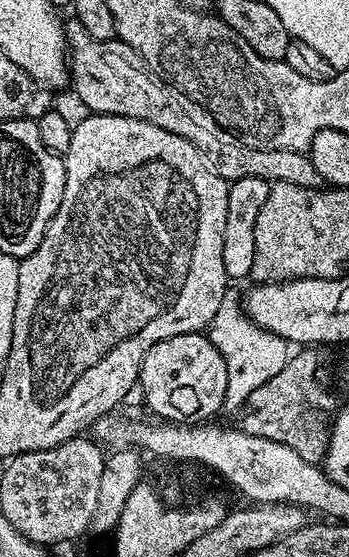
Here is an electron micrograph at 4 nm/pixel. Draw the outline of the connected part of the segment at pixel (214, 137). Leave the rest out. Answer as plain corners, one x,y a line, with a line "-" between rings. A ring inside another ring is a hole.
74,19
65,24
64,37
68,40
70,50
71,92
76,92
77,99
93,114
105,113
130,119
142,119
146,123
154,123
154,127
162,127
162,131
170,131
170,135
182,135
182,139
190,142
203,155
205,163
211,167
214,175
229,183
243,177
257,177
266,179
270,183
285,181
298,183
302,187
311,189
321,184
320,173
314,167
308,153
257,147
219,128
211,129
207,125
209,122
203,116
191,117
180,106
182,94
172,88
169,82
160,80
124,41
90,39
82,23

